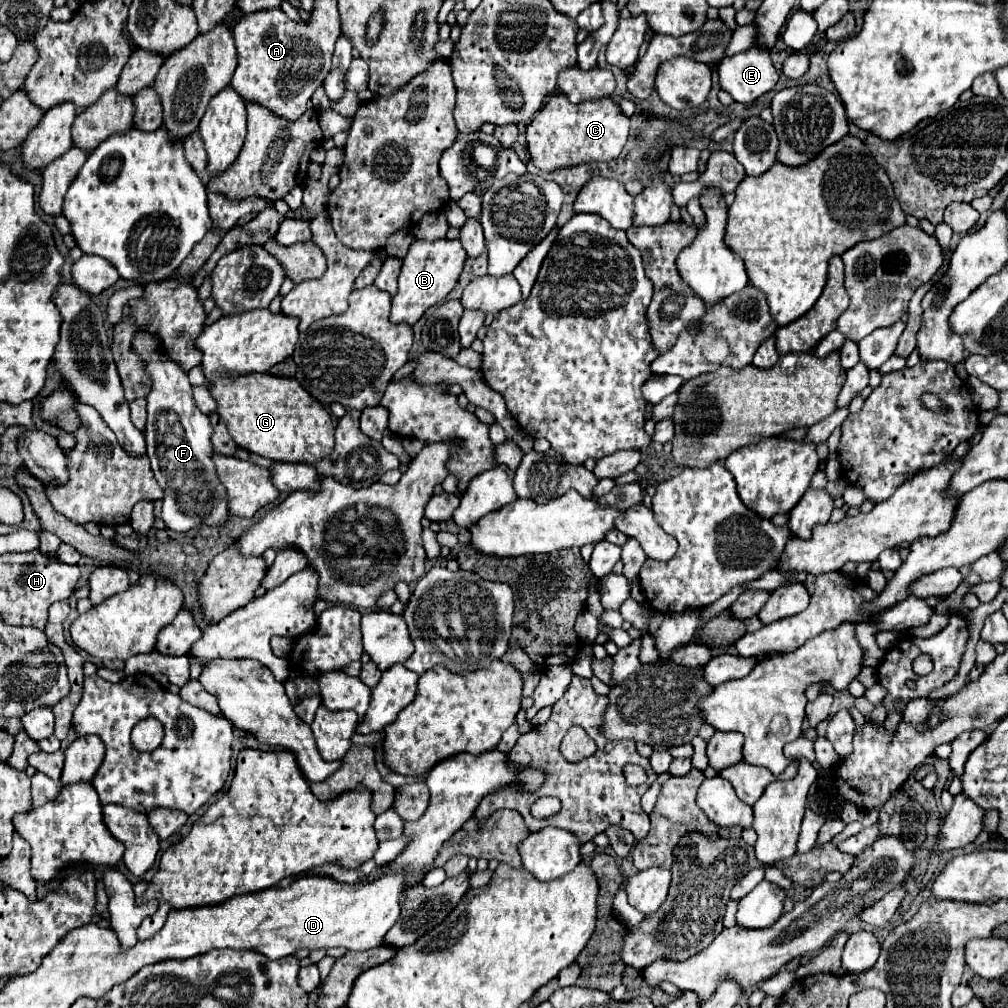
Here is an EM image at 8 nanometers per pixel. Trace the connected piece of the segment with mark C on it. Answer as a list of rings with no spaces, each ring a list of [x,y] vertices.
[[[552,93],[540,113],[536,113],[526,127],[526,143],[534,165],[542,171],[554,171],[588,161],[616,159],[628,141],[628,133],[630,117],[622,113],[620,105],[612,97],[572,105],[572,101],[566,101],[564,93]]]

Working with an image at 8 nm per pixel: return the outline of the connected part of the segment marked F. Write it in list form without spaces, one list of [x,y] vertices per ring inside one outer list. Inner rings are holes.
[[[138,329],[132,339],[132,347],[136,349],[138,357],[144,357],[148,361],[148,377],[152,377],[152,389],[148,393],[148,423],[146,423],[146,453],[152,463],[152,471],[160,487],[166,491],[164,495],[164,507],[162,507],[162,519],[168,529],[172,531],[190,531],[198,523],[206,525],[222,525],[228,517],[228,505],[226,505],[226,493],[220,485],[214,463],[210,459],[212,443],[212,427],[210,421],[200,409],[196,409],[194,397],[192,397],[192,385],[188,381],[188,375],[176,361],[168,361],[164,353],[158,353],[156,349],[158,337],[152,337],[152,333]],[[166,421],[176,421],[176,427],[172,429]]]

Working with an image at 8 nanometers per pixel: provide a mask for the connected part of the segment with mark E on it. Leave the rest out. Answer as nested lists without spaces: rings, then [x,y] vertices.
[[[750,47],[744,53],[724,57],[718,63],[720,87],[738,103],[754,103],[764,93],[772,91],[778,81],[778,71],[772,65],[770,53]]]

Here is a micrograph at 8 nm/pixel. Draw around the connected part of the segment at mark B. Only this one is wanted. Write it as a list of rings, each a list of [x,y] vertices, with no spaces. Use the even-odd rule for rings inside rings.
[[[442,237],[440,241],[416,239],[410,245],[410,251],[402,263],[402,271],[398,277],[398,293],[392,297],[390,321],[414,325],[426,313],[428,307],[444,301],[446,295],[454,289],[462,273],[464,261],[466,261],[466,253],[464,247],[460,245],[460,239],[446,239],[446,237]]]

